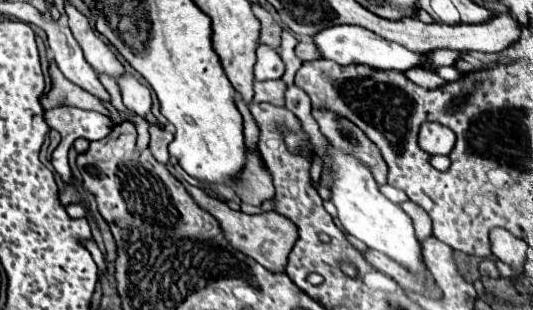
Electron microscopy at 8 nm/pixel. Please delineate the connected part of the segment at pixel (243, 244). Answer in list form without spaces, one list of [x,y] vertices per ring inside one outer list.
[[[182,181],[184,187],[188,189],[188,193],[208,211],[212,213],[220,225],[222,225],[222,231],[226,235],[226,239],[232,243],[234,249],[242,251],[244,255],[248,257],[254,257],[262,267],[266,267],[268,271],[272,273],[286,273],[286,263],[288,263],[288,253],[292,251],[296,239],[298,239],[298,229],[288,223],[286,217],[274,213],[274,211],[268,211],[268,213],[260,213],[260,215],[246,215],[242,211],[232,211],[224,201],[218,201],[210,195],[206,195],[202,189],[198,187],[192,187],[190,183]]]

